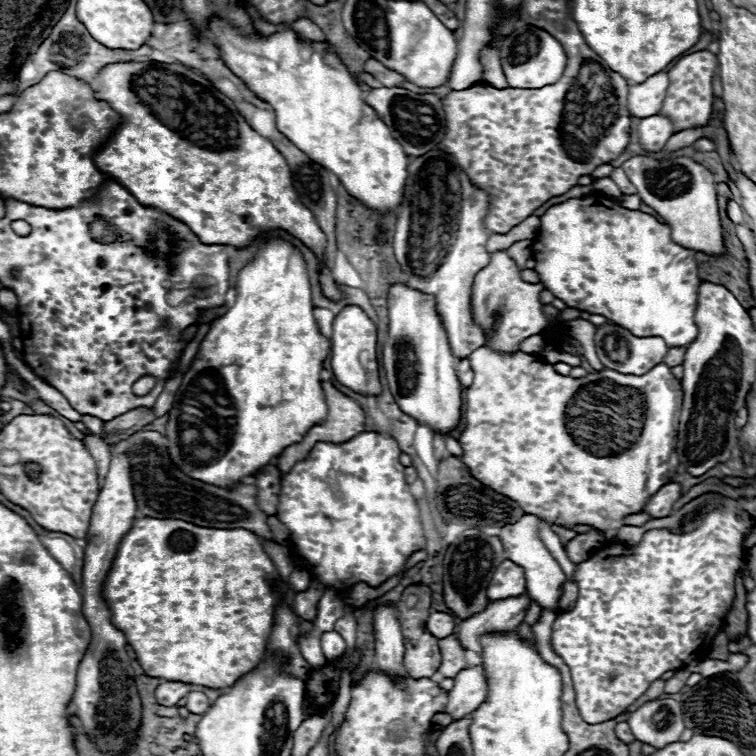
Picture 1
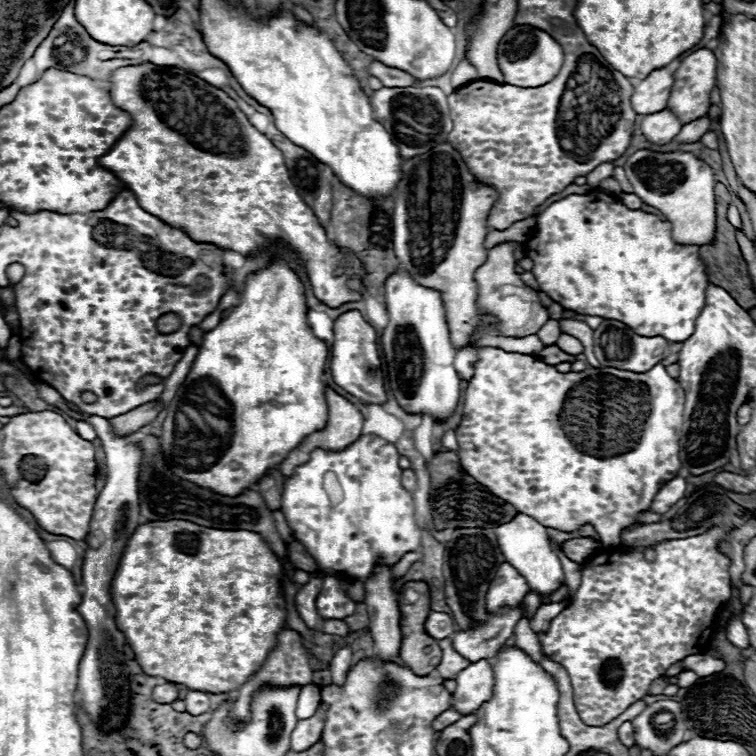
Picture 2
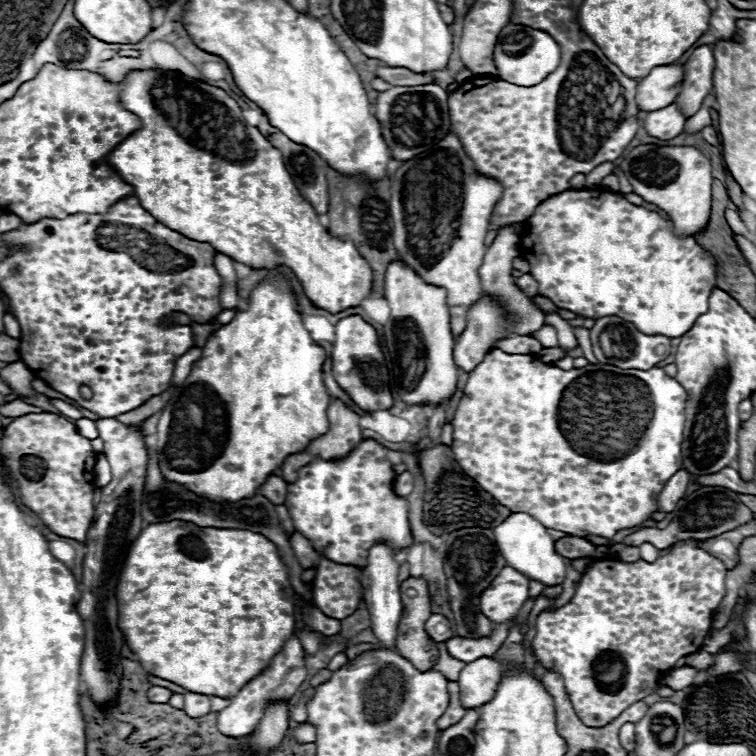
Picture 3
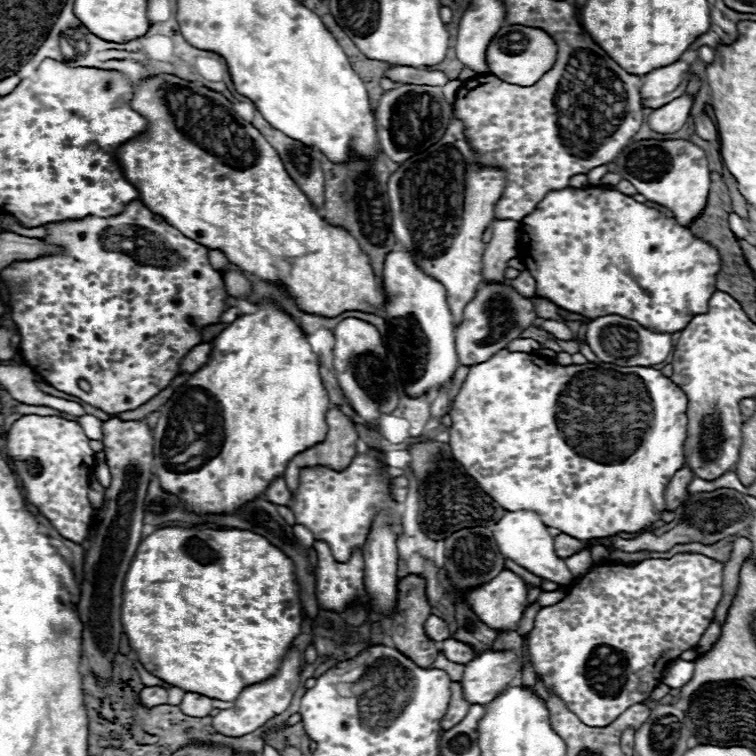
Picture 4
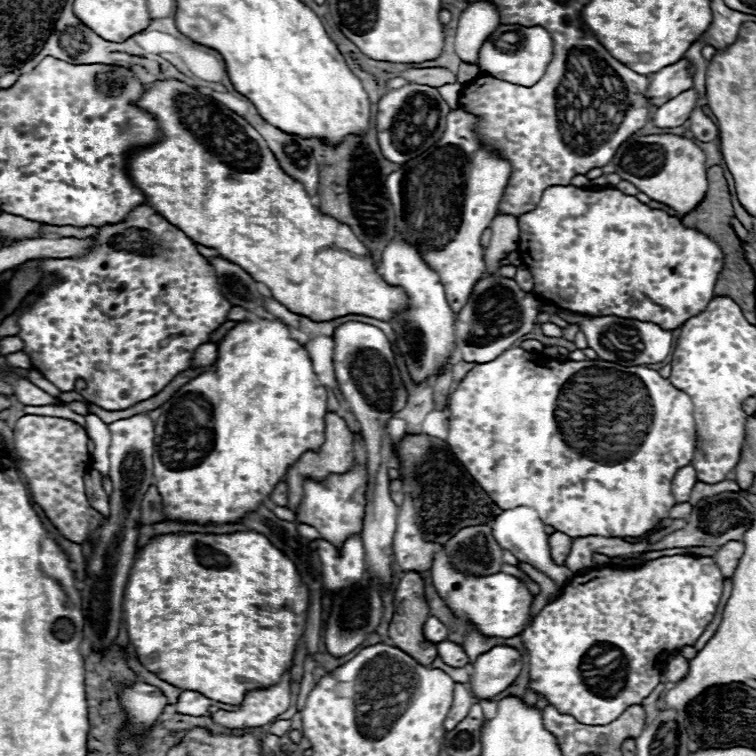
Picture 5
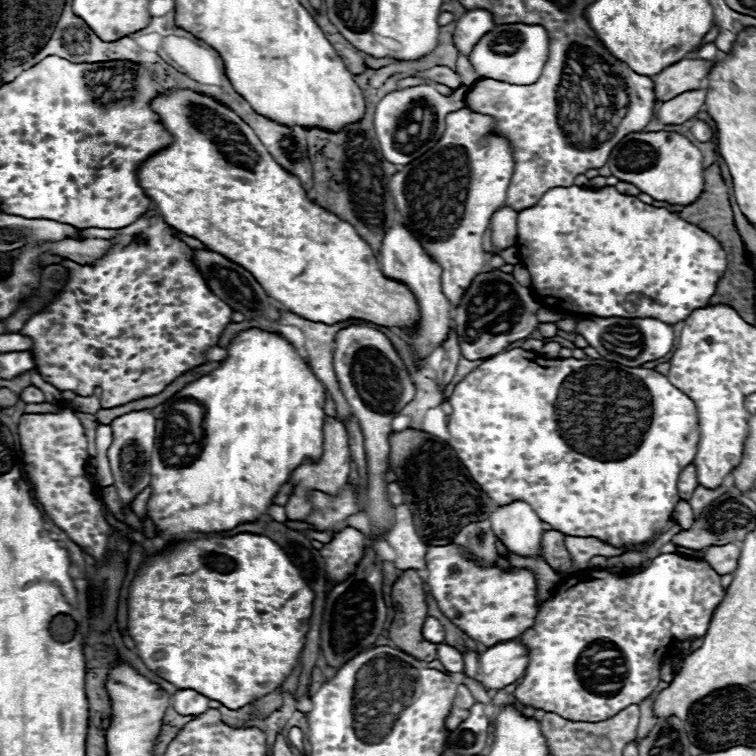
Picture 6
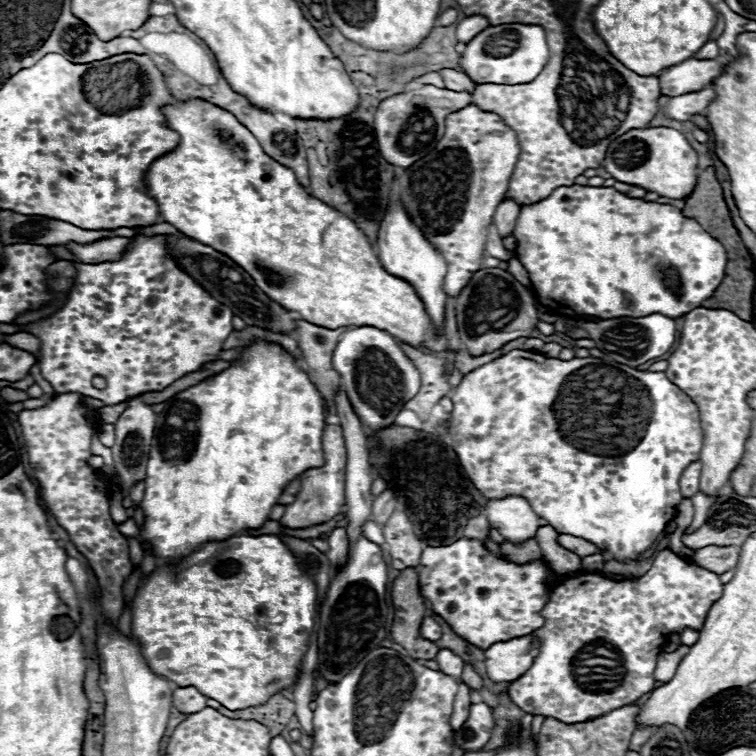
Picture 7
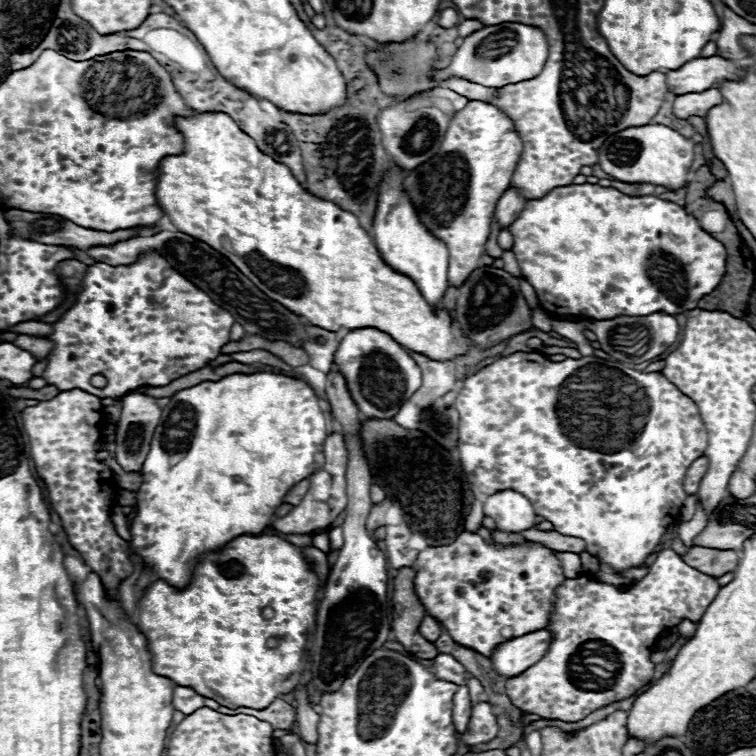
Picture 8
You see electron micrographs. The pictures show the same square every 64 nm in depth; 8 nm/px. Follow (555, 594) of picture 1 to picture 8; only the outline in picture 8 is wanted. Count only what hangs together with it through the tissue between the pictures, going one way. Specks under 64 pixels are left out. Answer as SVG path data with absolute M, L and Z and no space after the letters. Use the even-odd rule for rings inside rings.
M514 490L492 494L484 502L484 514L490 516L502 532L524 532L536 526L536 512L528 498Z

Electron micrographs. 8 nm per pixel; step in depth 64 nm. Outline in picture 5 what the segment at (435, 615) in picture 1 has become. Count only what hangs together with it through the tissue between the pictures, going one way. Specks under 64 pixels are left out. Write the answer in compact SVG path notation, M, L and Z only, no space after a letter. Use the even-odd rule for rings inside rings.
M430 616L426 622L424 622L424 636L430 640L430 642L442 642L448 638L448 628L436 618L436 616Z

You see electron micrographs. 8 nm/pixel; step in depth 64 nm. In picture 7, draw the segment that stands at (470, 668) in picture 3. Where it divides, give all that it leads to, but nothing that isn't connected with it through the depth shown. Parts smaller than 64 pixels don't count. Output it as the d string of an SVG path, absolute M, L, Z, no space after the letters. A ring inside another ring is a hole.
M530 636L498 642L484 652L486 676L492 682L512 682L520 678L536 658L536 640Z

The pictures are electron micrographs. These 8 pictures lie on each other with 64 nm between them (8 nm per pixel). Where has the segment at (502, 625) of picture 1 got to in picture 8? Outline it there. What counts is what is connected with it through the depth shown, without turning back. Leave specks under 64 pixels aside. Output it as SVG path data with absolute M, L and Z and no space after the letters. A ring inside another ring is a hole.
M438 654L434 658L434 668L432 672L438 676L438 678L448 678L448 682L456 682L458 686L464 684L464 676L466 676L466 670L464 666L452 656L452 654Z

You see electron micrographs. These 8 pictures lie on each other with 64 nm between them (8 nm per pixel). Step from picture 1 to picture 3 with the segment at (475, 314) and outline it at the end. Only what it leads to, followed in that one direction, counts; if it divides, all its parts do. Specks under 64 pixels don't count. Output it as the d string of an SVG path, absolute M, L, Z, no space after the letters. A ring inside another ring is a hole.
M504 226L504 228L498 228L498 236L496 240L492 242L492 246L488 246L486 254L484 254L484 262L478 270L478 276L480 276L480 286L482 286L482 294L484 296L492 296L496 300L500 300L506 308L506 312L510 314L516 314L516 322L514 322L514 332L520 334L520 336L526 336L526 334L532 334L536 330L540 330L544 326L544 318L546 314L534 304L534 298L524 294L518 286L516 286L516 278L512 276L512 260L520 254L520 238L514 234L514 228L512 226Z

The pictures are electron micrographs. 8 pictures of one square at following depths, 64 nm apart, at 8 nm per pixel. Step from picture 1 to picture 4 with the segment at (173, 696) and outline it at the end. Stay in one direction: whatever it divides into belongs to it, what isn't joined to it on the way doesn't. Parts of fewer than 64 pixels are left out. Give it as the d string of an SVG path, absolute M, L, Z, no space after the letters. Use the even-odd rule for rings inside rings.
M158 686L144 688L144 690L140 692L140 702L142 702L146 708L154 708L154 706L166 704L166 702L168 702L168 692L166 692L164 688L158 688Z

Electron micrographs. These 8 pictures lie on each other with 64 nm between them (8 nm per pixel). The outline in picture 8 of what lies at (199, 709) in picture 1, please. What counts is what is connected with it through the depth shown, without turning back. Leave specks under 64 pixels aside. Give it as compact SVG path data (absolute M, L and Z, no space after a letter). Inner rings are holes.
M176 686L174 688L174 698L172 698L172 704L176 710L180 710L182 714L192 714L196 712L198 708L204 706L204 696L200 696L198 692L194 692L192 688L186 688L186 686Z

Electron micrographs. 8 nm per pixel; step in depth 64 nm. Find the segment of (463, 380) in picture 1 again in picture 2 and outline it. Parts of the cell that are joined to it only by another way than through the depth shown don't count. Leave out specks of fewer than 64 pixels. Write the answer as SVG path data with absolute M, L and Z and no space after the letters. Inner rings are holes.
M480 346L456 350L456 372L466 382L472 378L472 370L474 370L474 362L476 362L476 352L478 350L480 350Z

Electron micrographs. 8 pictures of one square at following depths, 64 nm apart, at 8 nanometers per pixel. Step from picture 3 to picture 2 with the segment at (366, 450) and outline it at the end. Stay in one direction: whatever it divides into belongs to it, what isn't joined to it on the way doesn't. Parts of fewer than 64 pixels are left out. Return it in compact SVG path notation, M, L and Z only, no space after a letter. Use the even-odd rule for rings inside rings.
M362 434L344 450L316 448L306 464L284 480L282 506L294 538L318 562L322 572L370 578L378 560L394 566L406 552L422 546L414 520L412 494L402 486L398 450L392 442Z

